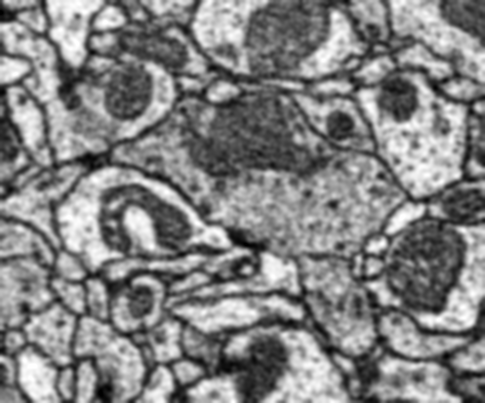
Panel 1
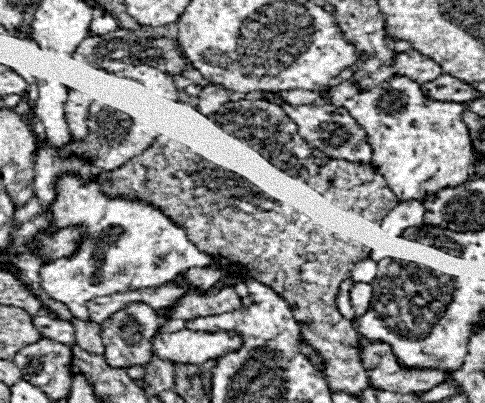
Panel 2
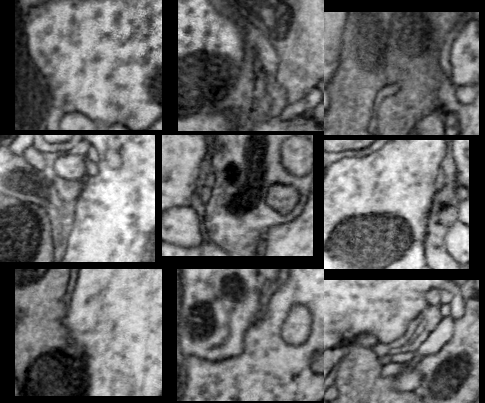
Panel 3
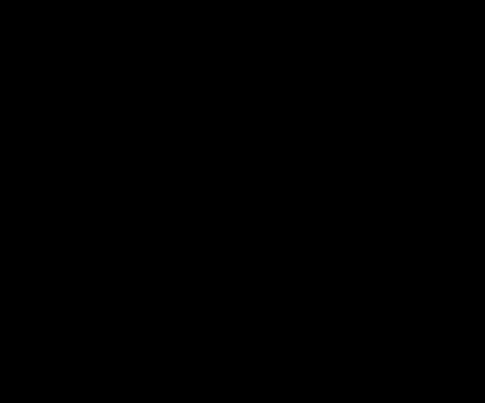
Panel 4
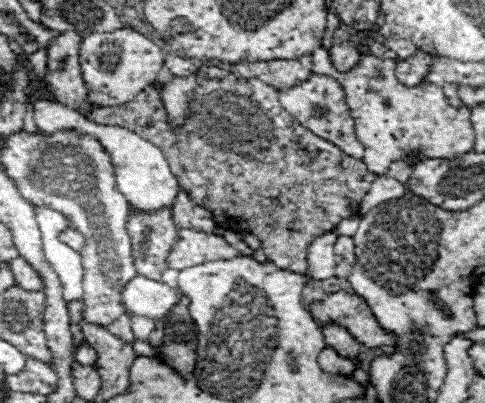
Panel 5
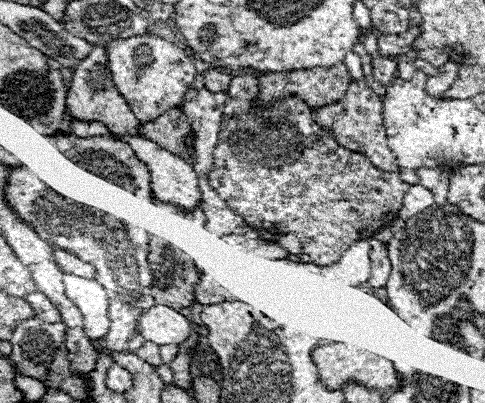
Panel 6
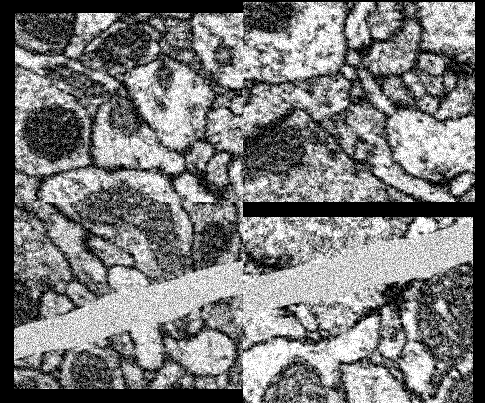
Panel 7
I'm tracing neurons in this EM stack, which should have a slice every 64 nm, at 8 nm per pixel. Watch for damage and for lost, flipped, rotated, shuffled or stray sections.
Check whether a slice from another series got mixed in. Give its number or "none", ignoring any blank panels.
3

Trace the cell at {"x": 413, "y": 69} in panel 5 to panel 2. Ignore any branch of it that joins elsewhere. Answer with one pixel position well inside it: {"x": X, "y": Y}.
{"x": 446, "y": 88}

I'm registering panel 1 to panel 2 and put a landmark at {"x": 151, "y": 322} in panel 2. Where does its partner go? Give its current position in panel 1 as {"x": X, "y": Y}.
{"x": 161, "y": 291}

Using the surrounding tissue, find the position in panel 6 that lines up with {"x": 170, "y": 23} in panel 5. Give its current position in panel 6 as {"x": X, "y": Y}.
{"x": 203, "y": 32}

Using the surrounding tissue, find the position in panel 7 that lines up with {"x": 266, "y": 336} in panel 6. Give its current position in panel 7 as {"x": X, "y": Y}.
{"x": 299, "y": 363}

